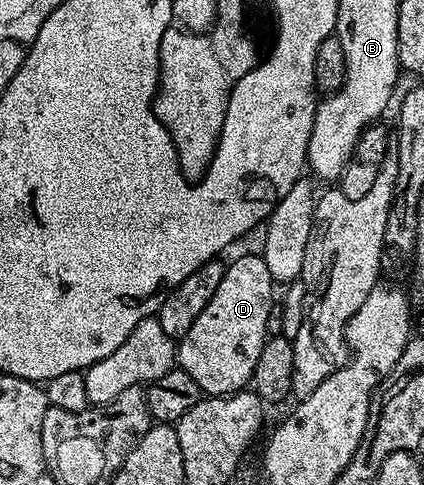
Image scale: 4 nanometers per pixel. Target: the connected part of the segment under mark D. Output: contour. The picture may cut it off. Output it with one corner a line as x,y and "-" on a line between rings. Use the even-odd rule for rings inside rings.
237,256
233,265
229,264
222,275
222,283
218,283
218,291
214,291
214,295
206,303
206,307
202,307
202,315
198,315
194,319
194,327
190,327
190,331
186,331
184,337
178,341
178,365
179,368
186,371
186,375
190,375
190,379
194,379
194,383
198,383
201,394
211,395
213,397
226,397
234,393
239,393
251,382
254,375
254,363
258,363
258,355
262,355
262,347
266,338
269,336
268,316
273,316
274,305
272,309
272,288
274,282
270,275
270,267
266,267
263,257
246,257

